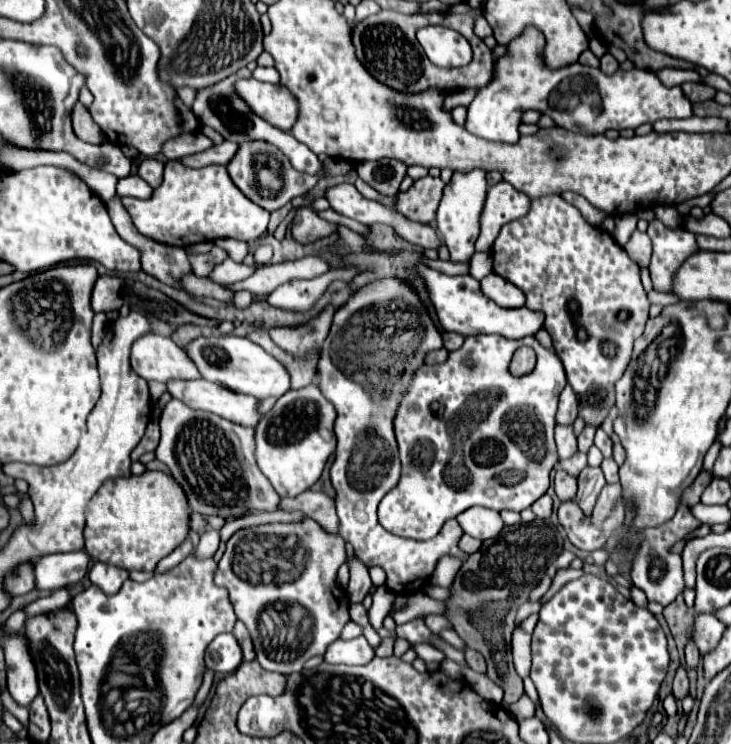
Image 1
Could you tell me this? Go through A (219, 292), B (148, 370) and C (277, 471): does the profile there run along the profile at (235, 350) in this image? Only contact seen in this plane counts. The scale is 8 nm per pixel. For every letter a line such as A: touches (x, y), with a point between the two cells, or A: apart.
A: apart
B: touches (193, 362)
C: touches (283, 394)

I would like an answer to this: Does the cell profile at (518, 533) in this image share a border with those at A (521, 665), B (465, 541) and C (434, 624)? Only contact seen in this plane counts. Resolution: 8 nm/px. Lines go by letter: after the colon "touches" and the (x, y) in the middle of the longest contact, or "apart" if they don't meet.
A: touches (512, 656)
B: touches (476, 550)
C: touches (447, 620)

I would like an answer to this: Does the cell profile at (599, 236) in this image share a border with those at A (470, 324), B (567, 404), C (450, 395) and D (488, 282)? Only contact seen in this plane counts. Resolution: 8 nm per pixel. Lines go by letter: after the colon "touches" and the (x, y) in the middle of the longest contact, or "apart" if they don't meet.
A: touches (538, 311)
B: touches (576, 395)
C: touches (562, 363)
D: touches (513, 284)

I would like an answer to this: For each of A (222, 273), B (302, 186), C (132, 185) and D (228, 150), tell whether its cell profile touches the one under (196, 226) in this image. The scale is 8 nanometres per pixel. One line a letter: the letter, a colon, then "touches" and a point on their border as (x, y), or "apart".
A: apart
B: touches (243, 192)
C: touches (138, 197)
D: touches (201, 167)

